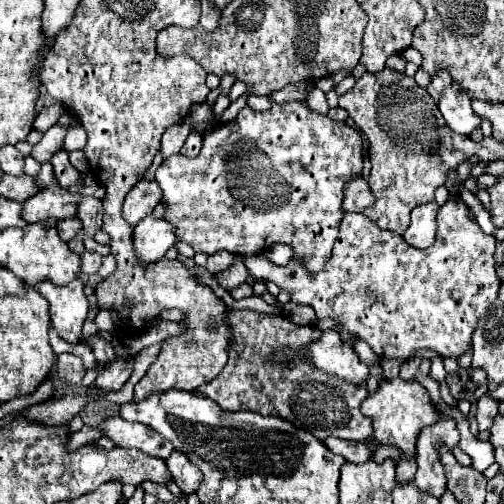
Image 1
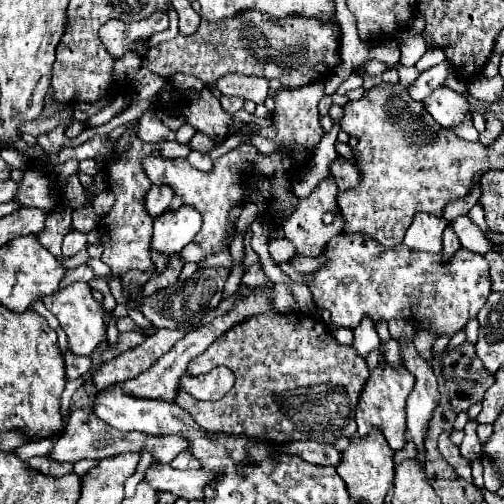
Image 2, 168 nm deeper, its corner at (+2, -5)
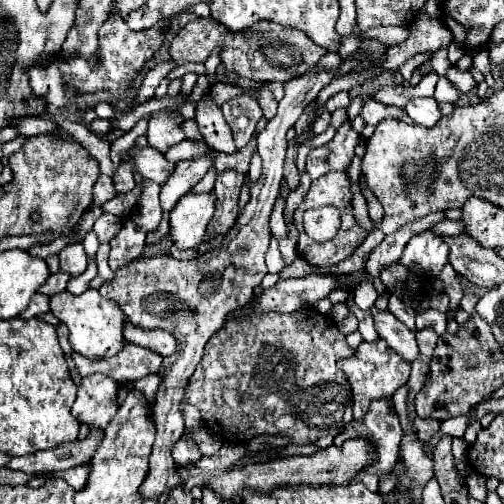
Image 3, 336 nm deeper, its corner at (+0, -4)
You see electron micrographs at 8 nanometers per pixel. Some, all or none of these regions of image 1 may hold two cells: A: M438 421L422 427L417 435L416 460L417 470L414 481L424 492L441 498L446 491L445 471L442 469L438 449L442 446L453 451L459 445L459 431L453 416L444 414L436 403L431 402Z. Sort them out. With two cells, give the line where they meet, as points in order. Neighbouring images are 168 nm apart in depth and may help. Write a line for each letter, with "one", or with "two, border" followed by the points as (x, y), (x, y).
A: one

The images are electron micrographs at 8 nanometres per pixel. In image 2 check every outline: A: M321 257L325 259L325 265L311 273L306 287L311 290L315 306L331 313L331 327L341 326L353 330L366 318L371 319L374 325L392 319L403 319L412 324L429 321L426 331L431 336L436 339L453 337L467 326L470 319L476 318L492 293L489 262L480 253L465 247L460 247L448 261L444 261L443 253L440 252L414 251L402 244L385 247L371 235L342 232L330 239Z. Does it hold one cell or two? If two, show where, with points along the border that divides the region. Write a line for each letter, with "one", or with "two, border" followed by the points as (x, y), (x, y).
A: one

